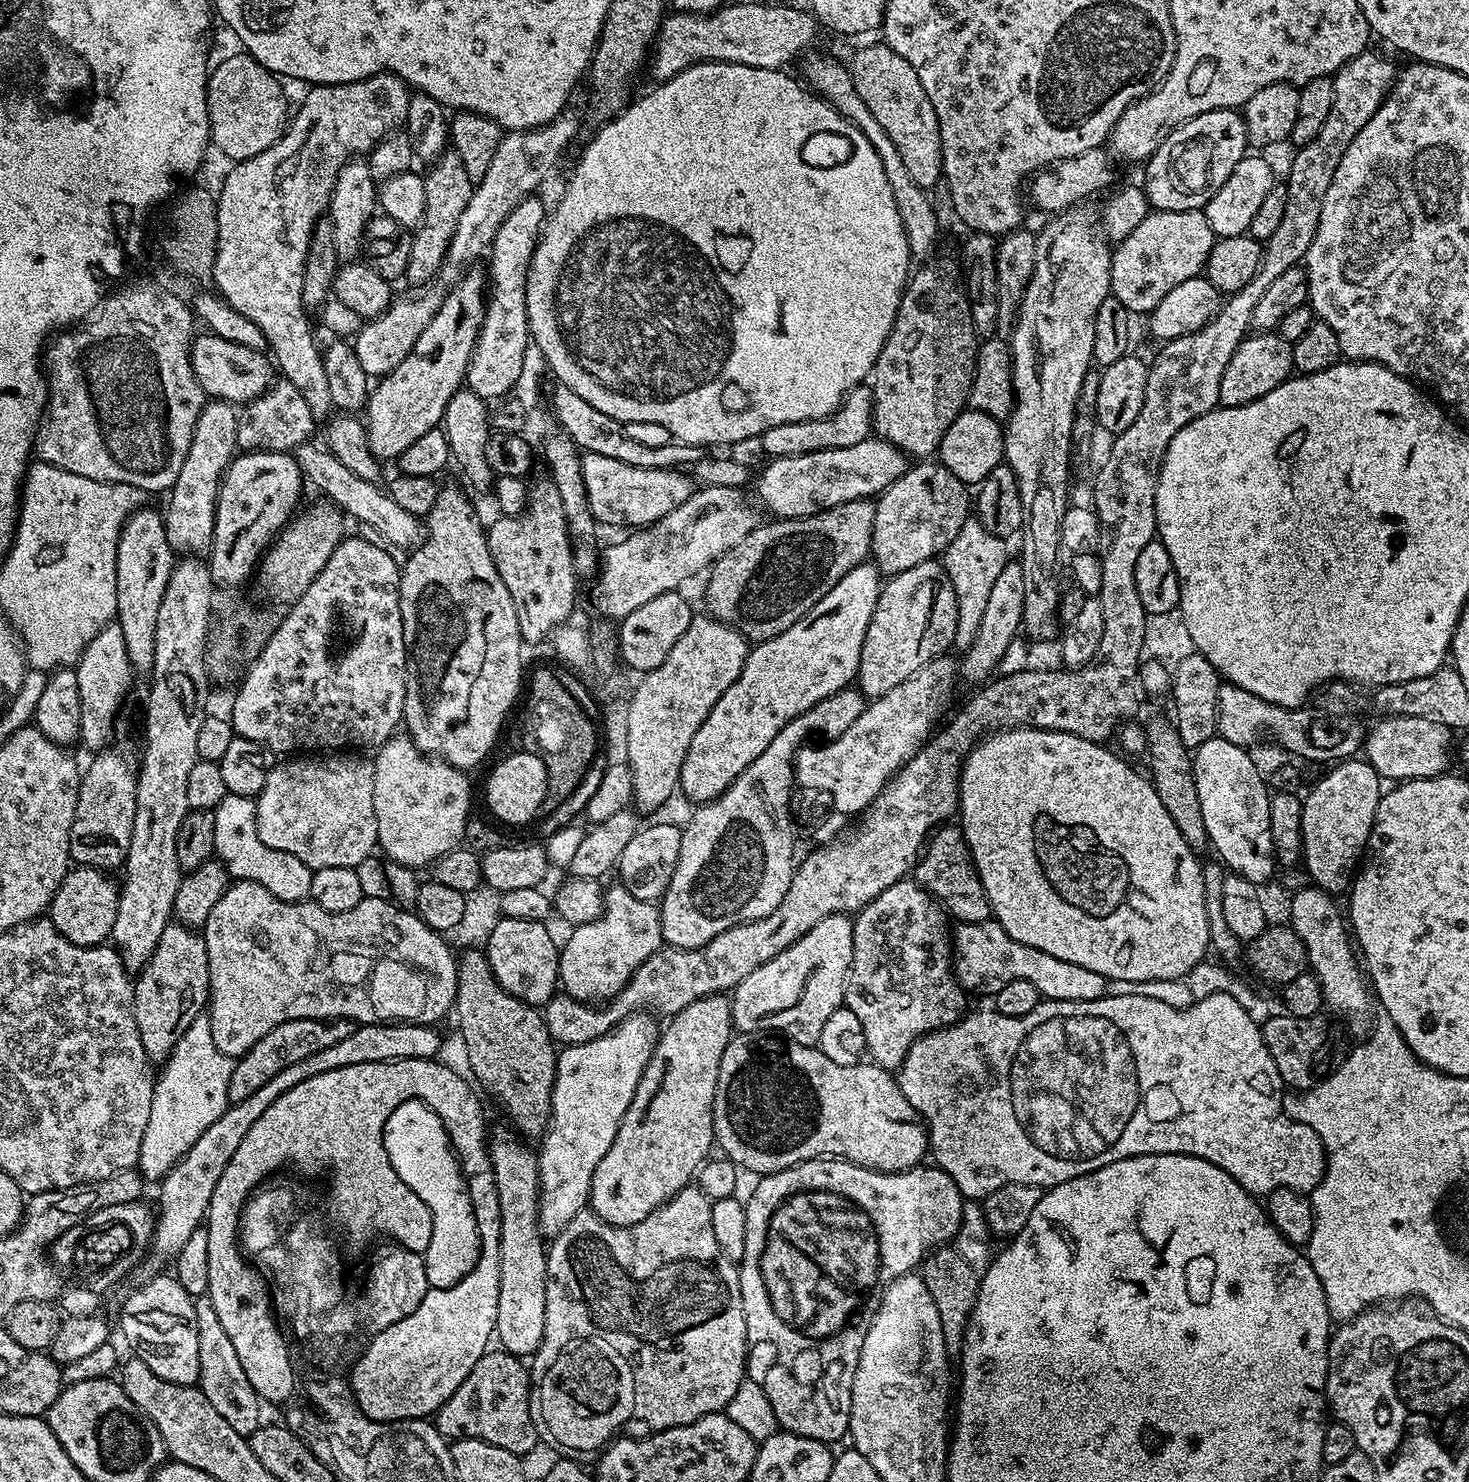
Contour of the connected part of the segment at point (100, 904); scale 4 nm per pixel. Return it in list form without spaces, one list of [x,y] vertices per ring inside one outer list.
[[[73,867],[62,878],[58,890],[52,899],[50,919],[58,934],[74,946],[94,948],[103,945],[112,935],[114,918],[118,918],[120,888],[111,880],[107,871],[98,868]]]

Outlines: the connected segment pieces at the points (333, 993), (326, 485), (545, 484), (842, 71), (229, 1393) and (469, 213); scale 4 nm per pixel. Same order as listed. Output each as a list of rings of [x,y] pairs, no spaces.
[[[238,880],[229,883],[227,893],[218,898],[214,910],[210,910],[210,918],[206,918],[202,935],[206,942],[206,958],[210,966],[210,982],[208,983],[208,1002],[206,1015],[210,1022],[210,1034],[214,1034],[214,1046],[220,1048],[222,1054],[239,1058],[258,1042],[274,1026],[287,1020],[301,1020],[307,1016],[312,1020],[350,1020],[356,1024],[382,1024],[385,1022],[407,1022],[409,1024],[435,1025],[436,1016],[442,1016],[453,1009],[456,1003],[456,962],[457,957],[452,956],[443,935],[435,932],[430,926],[420,921],[415,911],[405,910],[391,899],[379,900],[376,897],[364,899],[354,906],[354,910],[346,910],[342,914],[334,914],[322,910],[322,906],[311,902],[297,902],[291,904],[285,900],[274,898],[270,890],[258,886],[249,880]]]
[[[309,442],[301,444],[294,452],[300,471],[311,487],[313,484],[314,487],[328,492],[327,499],[335,504],[341,512],[347,514],[351,519],[353,516],[354,519],[361,520],[366,527],[373,528],[377,532],[375,535],[393,549],[413,550],[423,542],[426,528],[421,517],[402,510],[402,506],[398,506],[398,502],[394,502],[394,498],[390,498],[379,483],[371,484],[369,481],[363,481],[357,474],[351,473],[346,466],[342,466],[342,462],[332,452],[329,452],[327,447],[320,444],[319,446],[316,445],[316,442]]]
[[[544,478],[528,490],[528,502],[519,516],[503,515],[498,522],[486,529],[490,558],[494,558],[494,566],[506,582],[506,590],[510,590],[510,598],[514,598],[514,610],[518,614],[520,636],[529,645],[539,640],[547,641],[556,629],[565,623],[564,620],[576,608],[576,567],[572,561],[572,537],[568,534],[568,517],[562,510],[562,494],[558,494],[558,486],[550,478]]]
[[[816,58],[807,66],[806,78],[807,85],[821,99],[827,100],[837,113],[860,128],[866,134],[867,140],[878,150],[883,170],[886,171],[887,181],[894,193],[894,202],[897,203],[898,212],[902,216],[903,228],[906,230],[907,244],[910,246],[912,257],[916,260],[927,259],[926,256],[931,252],[938,238],[938,216],[927,198],[929,195],[925,189],[918,187],[910,176],[910,172],[902,163],[902,156],[898,148],[894,146],[886,130],[879,125],[878,118],[870,113],[866,102],[858,97],[858,92],[854,90],[851,69],[847,65],[842,66],[832,58]]]
[[[206,1298],[196,1300],[196,1321],[198,1322],[200,1392],[206,1394],[210,1406],[214,1406],[214,1410],[218,1410],[222,1418],[226,1418],[227,1424],[233,1430],[238,1430],[238,1434],[247,1438],[254,1430],[258,1430],[262,1423],[260,1394],[254,1390],[254,1386],[250,1386],[250,1378],[246,1378],[246,1370],[242,1370],[238,1353],[230,1343],[230,1337],[226,1335],[226,1330],[222,1327],[222,1321],[219,1320],[214,1306]]]
[[[572,110],[560,112],[549,124],[532,128],[529,132],[508,132],[500,139],[498,150],[494,153],[494,162],[490,170],[472,189],[470,202],[458,218],[458,230],[450,242],[448,257],[440,268],[439,282],[433,282],[419,290],[412,290],[409,296],[397,295],[387,310],[380,316],[373,316],[363,325],[354,337],[354,347],[358,354],[358,363],[370,378],[383,378],[393,372],[412,352],[422,330],[430,326],[430,318],[438,314],[446,295],[445,286],[457,284],[465,271],[480,255],[492,247],[492,239],[498,234],[498,226],[526,197],[537,191],[536,187],[552,172],[552,167],[560,160],[560,155],[568,148],[568,143],[576,136],[580,120]]]

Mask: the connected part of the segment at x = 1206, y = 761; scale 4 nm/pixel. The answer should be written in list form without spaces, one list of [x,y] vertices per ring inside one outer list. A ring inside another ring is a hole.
[[[1214,735],[1195,748],[1192,769],[1209,845],[1216,847],[1229,873],[1264,886],[1278,869],[1278,861],[1270,838],[1270,788],[1265,777],[1264,780],[1260,777],[1260,768],[1252,761],[1252,754],[1249,749]]]

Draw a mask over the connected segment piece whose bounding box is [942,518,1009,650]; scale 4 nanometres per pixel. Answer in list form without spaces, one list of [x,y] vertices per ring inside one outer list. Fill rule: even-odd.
[[[970,518],[958,530],[954,542],[948,544],[942,554],[942,563],[950,582],[954,586],[956,605],[958,606],[958,622],[956,623],[955,647],[967,649],[976,639],[978,626],[982,622],[982,613],[986,610],[986,602],[990,599],[990,590],[998,579],[998,574],[1009,563],[1008,552],[1004,549],[1005,541],[1001,537],[990,534],[981,526],[979,520]]]

